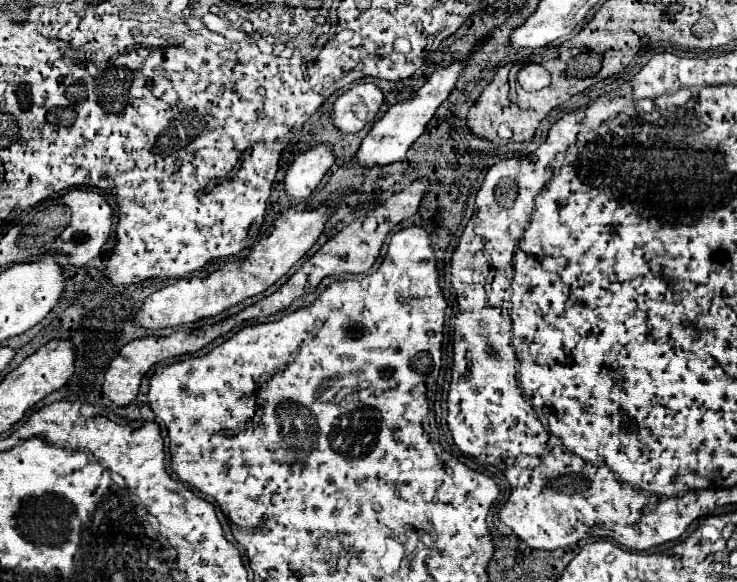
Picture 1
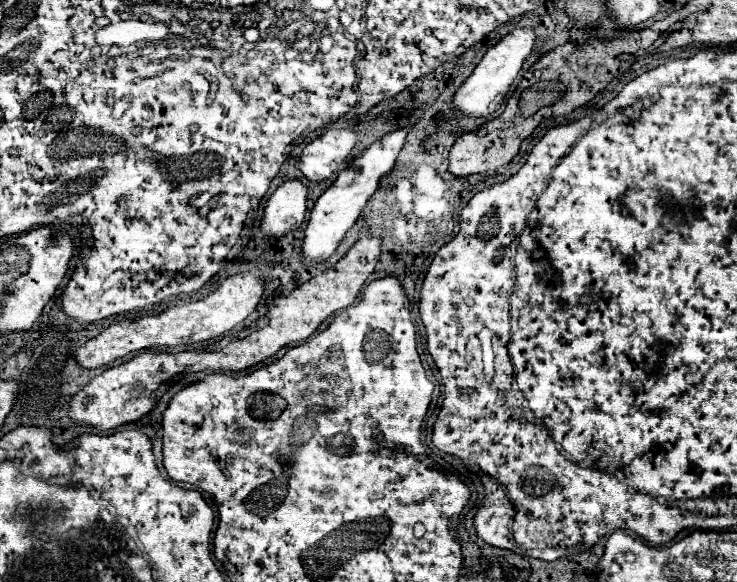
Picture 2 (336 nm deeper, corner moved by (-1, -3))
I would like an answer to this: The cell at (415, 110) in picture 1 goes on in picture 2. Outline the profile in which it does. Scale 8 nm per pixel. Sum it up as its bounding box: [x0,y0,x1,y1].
[304,126,408,260]

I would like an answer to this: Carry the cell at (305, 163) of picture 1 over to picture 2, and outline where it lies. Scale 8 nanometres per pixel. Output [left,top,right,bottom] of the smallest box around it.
[262,180,308,238]

